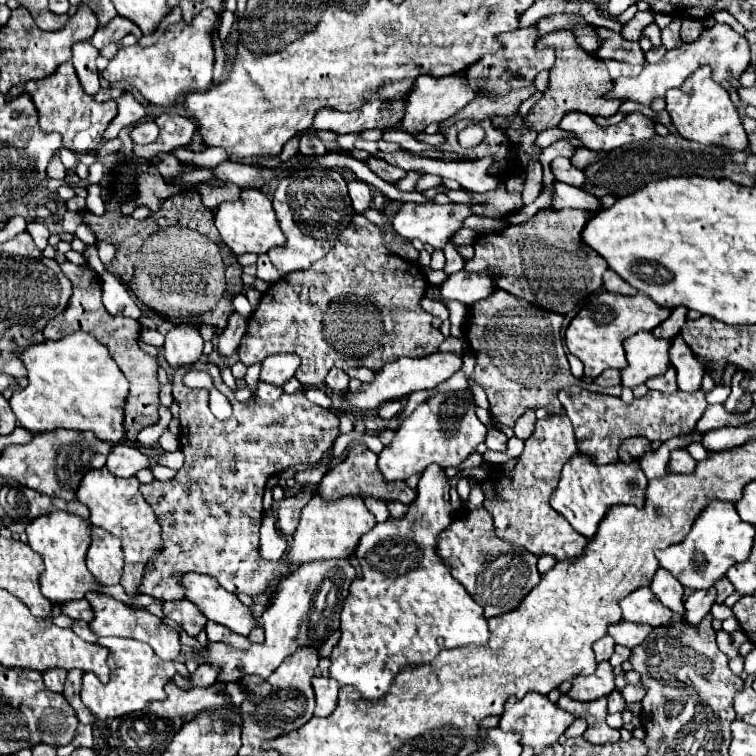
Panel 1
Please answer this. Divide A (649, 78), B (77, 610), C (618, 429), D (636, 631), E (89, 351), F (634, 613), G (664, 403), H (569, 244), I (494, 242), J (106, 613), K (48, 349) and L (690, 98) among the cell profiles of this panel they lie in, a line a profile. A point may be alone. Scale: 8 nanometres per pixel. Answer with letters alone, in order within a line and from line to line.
A
B
C G
D
E K
F
H I
J
L

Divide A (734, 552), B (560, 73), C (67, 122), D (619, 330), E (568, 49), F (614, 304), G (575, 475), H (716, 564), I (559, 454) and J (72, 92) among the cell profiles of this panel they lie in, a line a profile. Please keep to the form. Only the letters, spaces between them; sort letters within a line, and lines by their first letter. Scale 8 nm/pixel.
A H
B E
C J
D F
G
I

